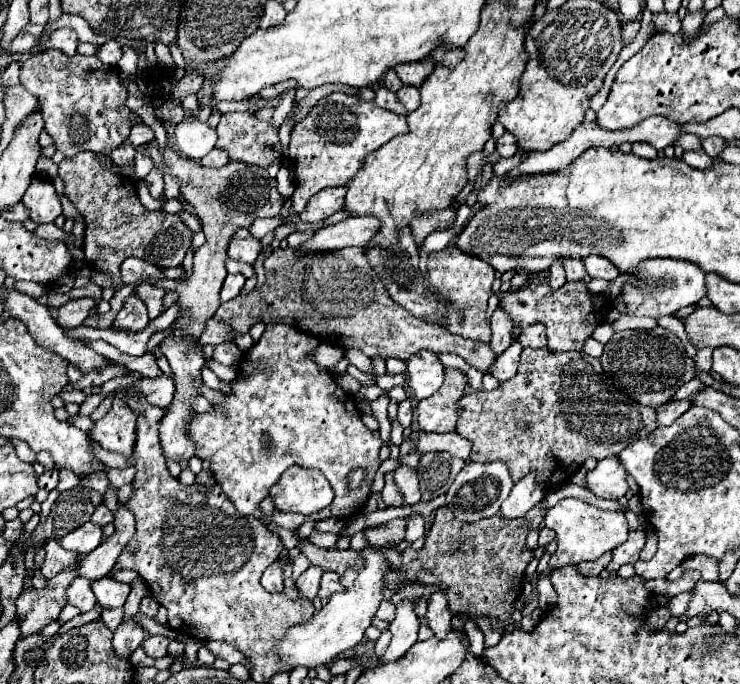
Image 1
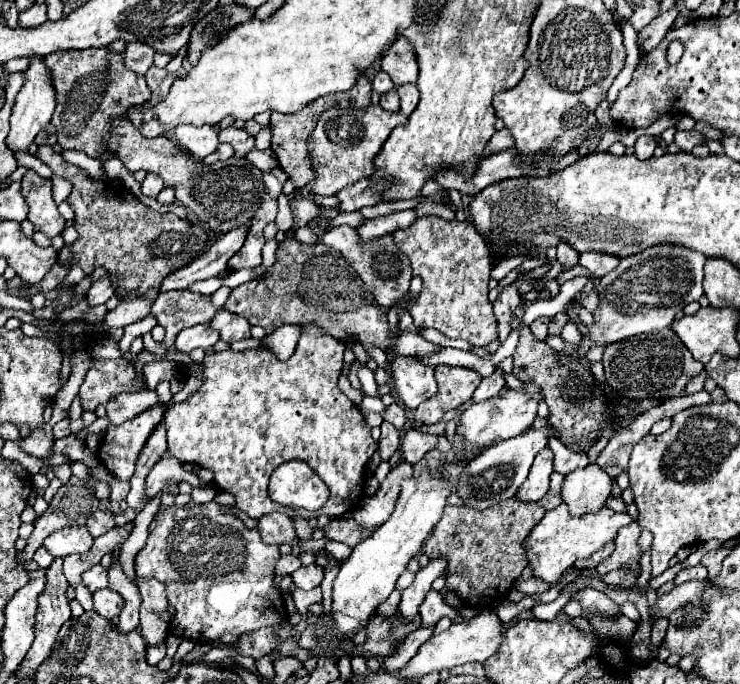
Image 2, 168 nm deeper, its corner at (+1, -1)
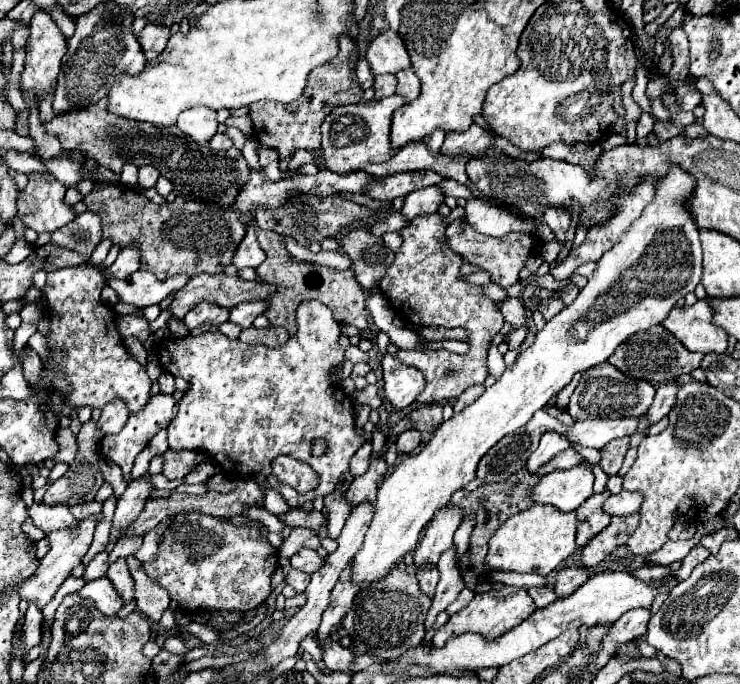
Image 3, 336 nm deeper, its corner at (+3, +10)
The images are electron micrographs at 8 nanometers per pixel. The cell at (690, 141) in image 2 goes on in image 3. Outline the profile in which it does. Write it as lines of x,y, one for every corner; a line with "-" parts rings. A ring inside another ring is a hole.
656,122
656,124
654,124
654,134
658,136
660,142
666,142
666,140
682,134
682,130
680,130
678,126
670,124
670,122

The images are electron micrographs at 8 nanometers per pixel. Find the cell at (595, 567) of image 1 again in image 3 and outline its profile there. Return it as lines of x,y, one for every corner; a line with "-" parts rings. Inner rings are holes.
604,490
604,492
594,494
592,498
584,500
584,504
580,504
580,508
576,508
576,518
578,518
576,544
580,548
610,524
610,514
602,512
602,504
608,496
610,496
610,490

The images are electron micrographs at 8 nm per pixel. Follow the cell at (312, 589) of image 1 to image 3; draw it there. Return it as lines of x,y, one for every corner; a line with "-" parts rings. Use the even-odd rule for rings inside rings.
302,548
296,556
290,558
290,562
292,562
292,568
308,572
308,574
322,568
322,558
318,556
316,550
310,550
310,548

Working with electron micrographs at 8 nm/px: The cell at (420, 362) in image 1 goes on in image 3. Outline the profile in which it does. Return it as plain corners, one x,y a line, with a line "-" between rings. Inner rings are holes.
392,354
382,358
382,374
384,396
396,410
408,408
426,386
426,380
418,368
404,366

